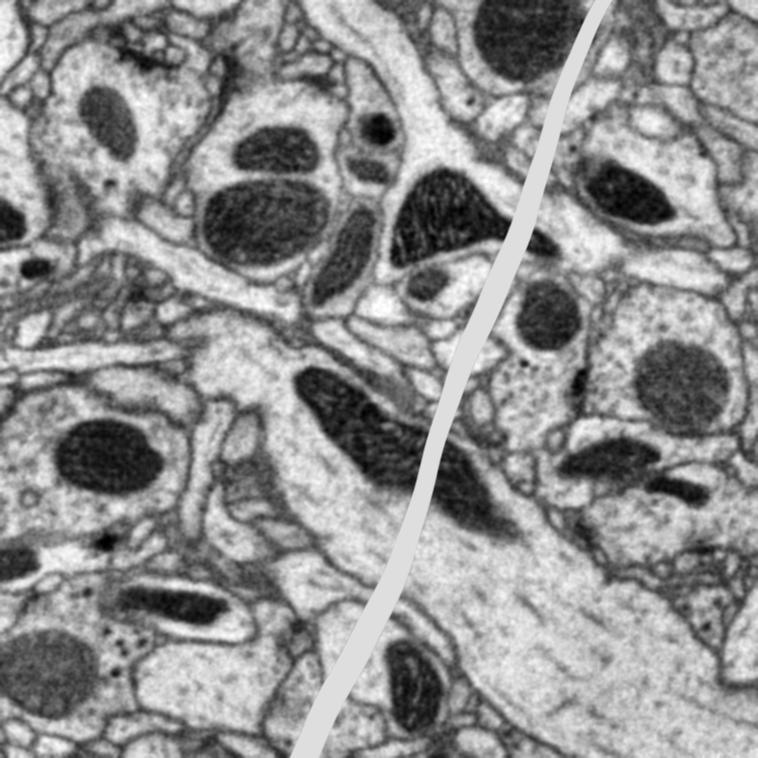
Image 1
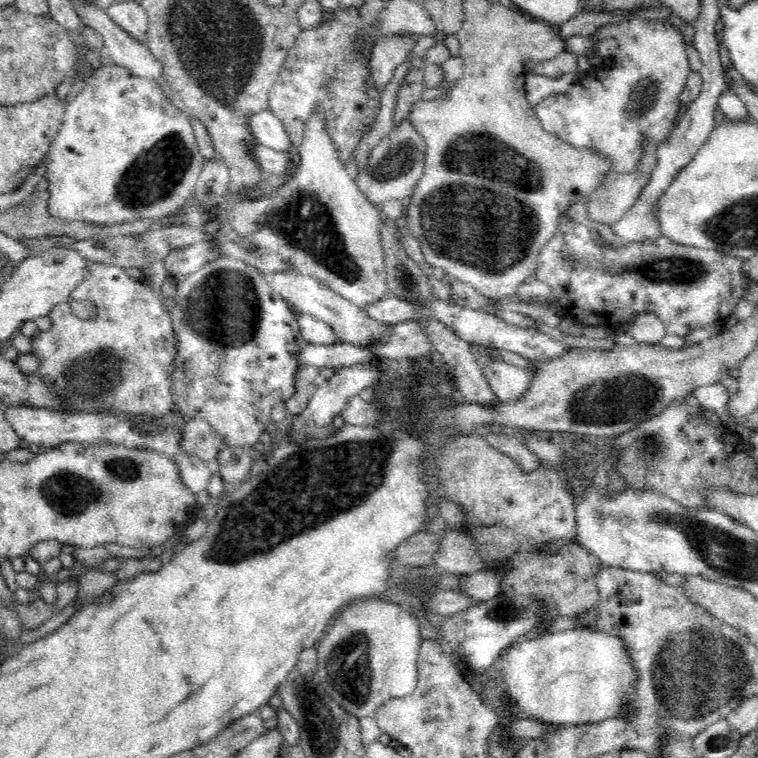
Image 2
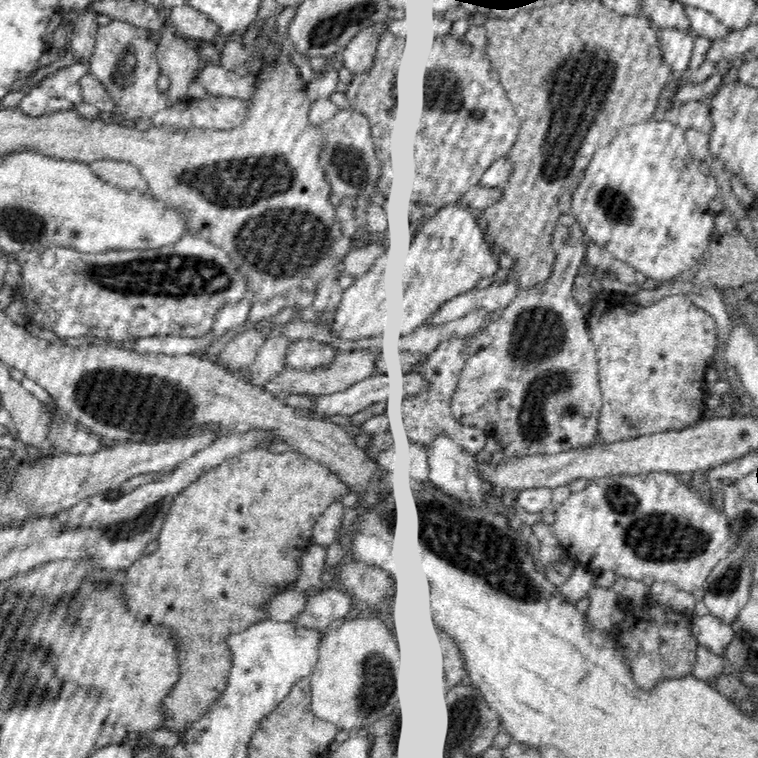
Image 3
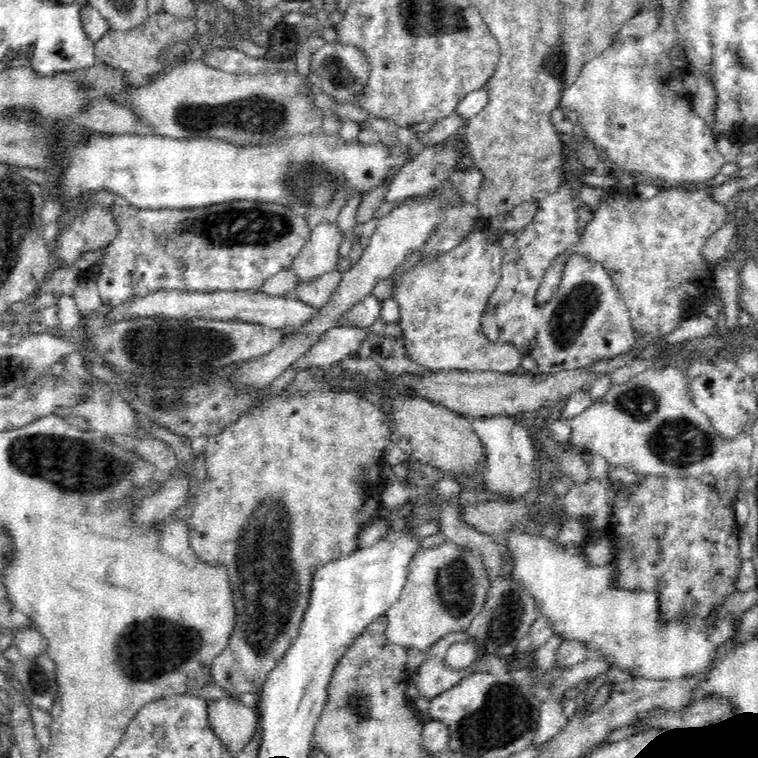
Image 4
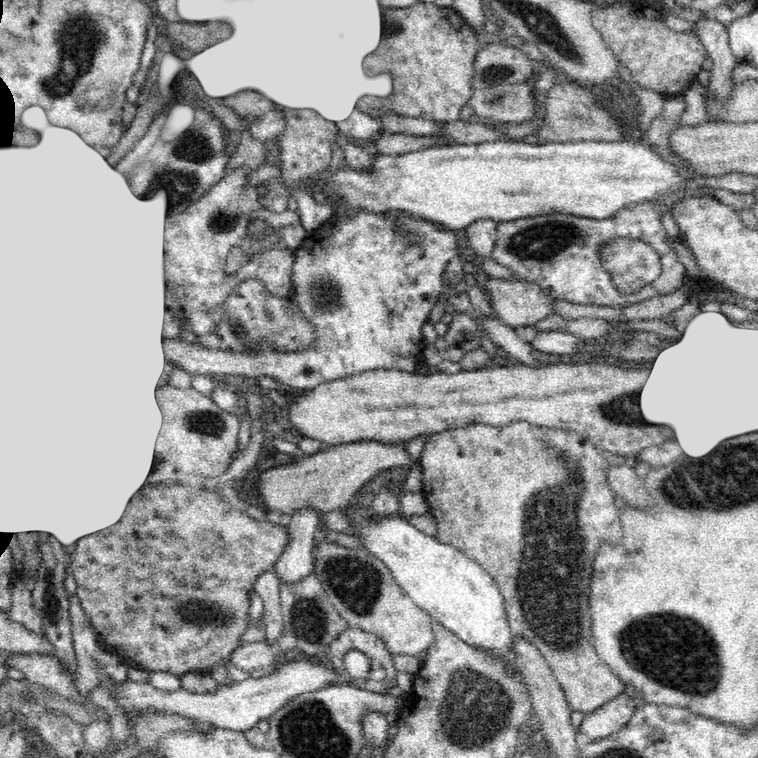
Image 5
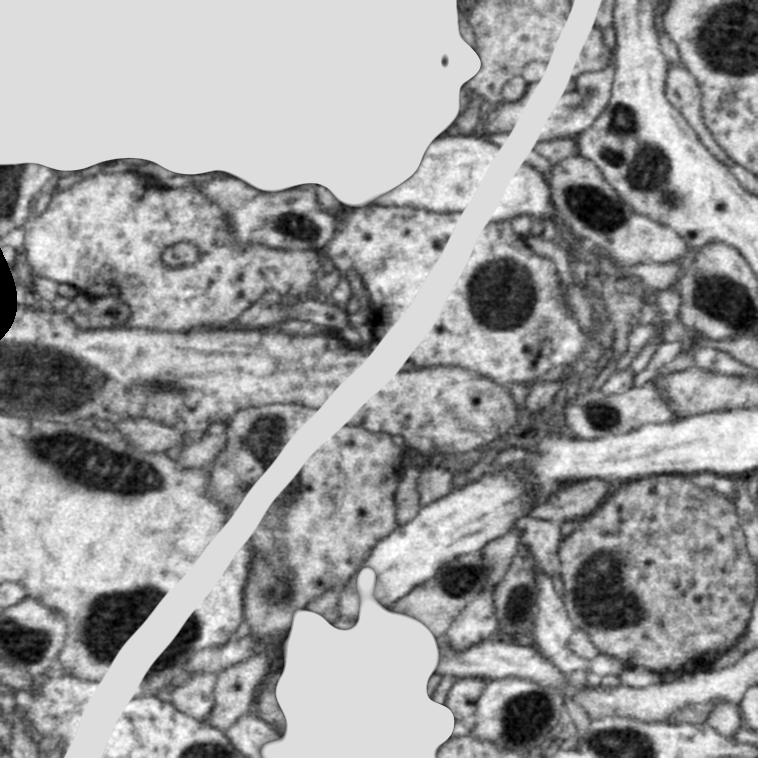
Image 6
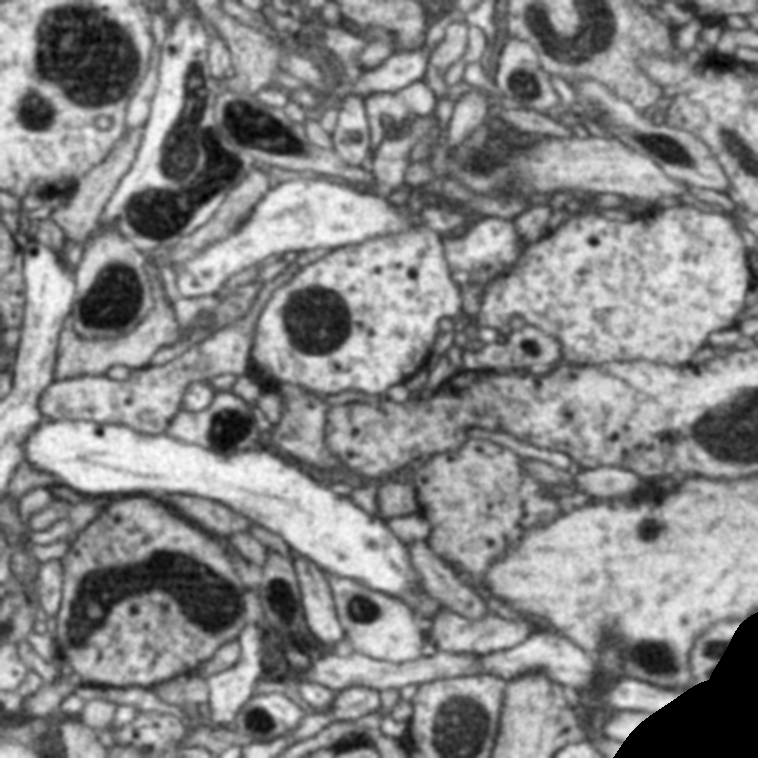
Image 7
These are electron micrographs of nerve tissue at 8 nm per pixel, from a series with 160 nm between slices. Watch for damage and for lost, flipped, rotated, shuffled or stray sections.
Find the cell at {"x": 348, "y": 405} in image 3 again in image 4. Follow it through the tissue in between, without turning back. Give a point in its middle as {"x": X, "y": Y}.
{"x": 334, "y": 345}

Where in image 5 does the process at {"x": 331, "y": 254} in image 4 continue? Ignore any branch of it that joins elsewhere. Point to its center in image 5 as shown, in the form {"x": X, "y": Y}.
{"x": 481, "y": 235}

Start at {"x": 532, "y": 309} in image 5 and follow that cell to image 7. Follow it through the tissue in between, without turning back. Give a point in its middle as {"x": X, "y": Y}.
{"x": 654, "y": 288}

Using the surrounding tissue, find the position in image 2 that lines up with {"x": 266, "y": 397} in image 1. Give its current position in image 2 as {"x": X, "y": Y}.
{"x": 481, "y": 401}

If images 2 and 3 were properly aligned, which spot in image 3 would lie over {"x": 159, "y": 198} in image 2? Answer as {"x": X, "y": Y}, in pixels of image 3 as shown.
{"x": 613, "y": 242}

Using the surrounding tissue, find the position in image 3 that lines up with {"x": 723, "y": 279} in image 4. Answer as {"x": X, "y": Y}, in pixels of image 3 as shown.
{"x": 705, "y": 376}

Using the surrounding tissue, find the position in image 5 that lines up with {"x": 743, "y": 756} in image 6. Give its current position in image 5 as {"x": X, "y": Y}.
{"x": 79, "y": 753}

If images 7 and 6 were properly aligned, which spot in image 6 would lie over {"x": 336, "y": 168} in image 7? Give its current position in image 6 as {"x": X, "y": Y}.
{"x": 466, "y": 129}

